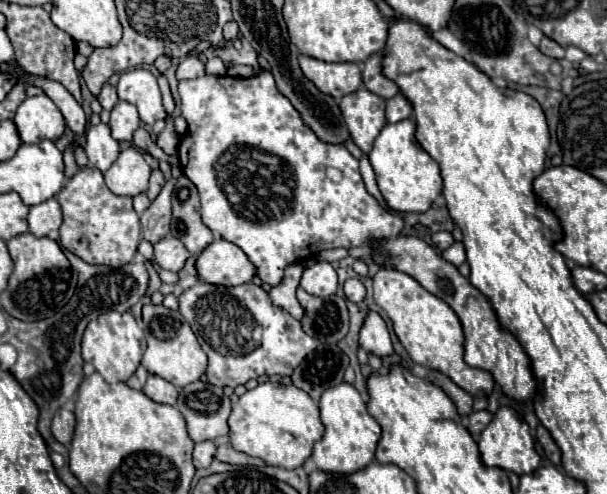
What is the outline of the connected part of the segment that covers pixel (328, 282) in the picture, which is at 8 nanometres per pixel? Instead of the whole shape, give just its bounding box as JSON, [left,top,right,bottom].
[301,262,337,296]

